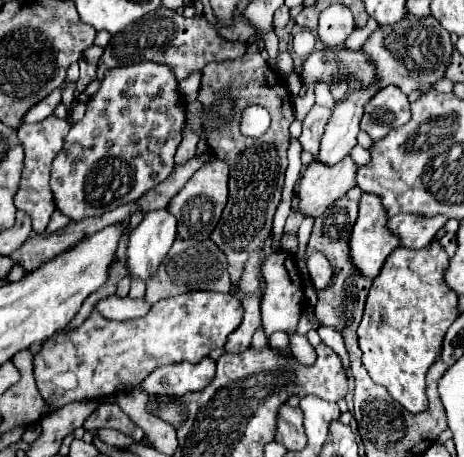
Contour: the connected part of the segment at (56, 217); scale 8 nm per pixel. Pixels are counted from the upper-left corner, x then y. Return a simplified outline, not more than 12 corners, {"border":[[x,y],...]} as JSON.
{"border":[[62,211],[52,213],[46,231],[58,231],[70,223]]}

